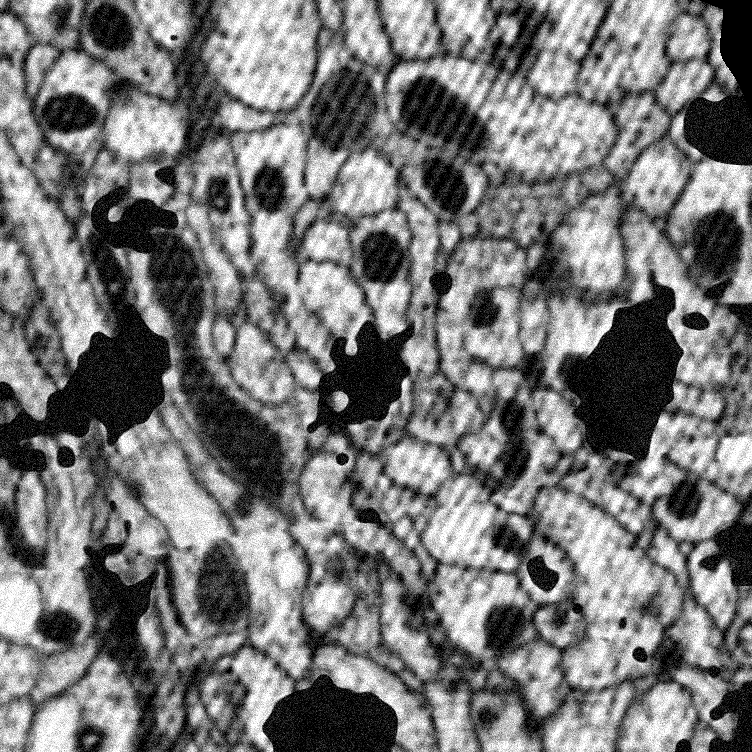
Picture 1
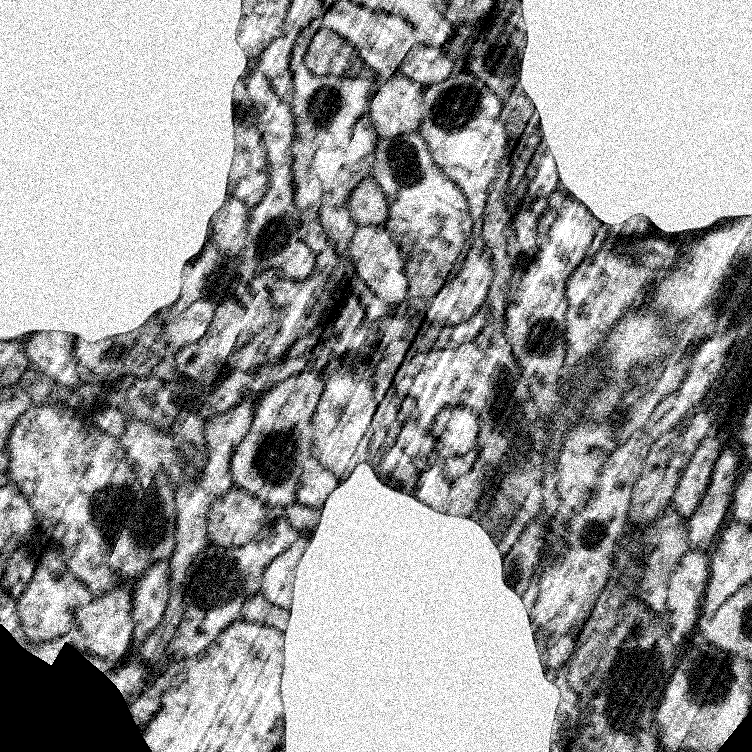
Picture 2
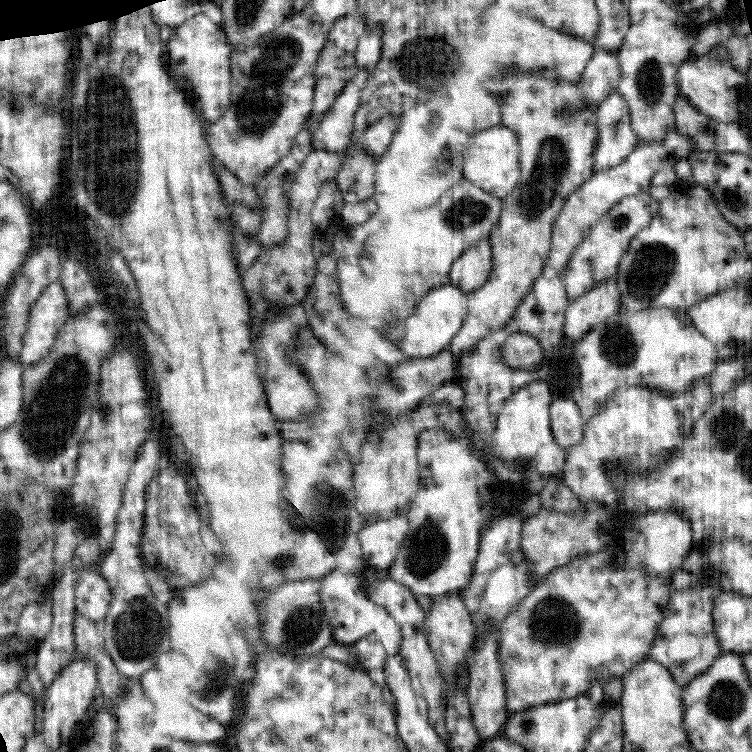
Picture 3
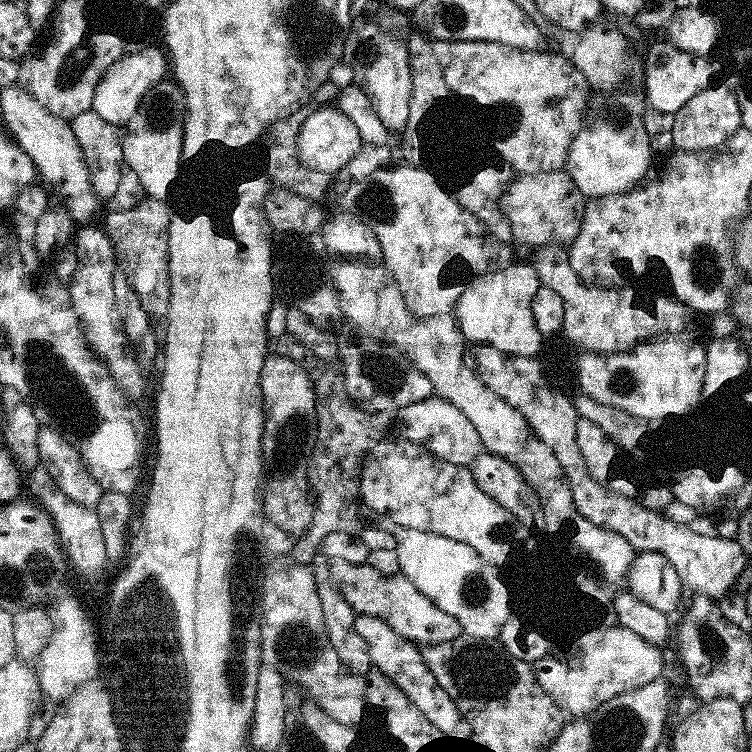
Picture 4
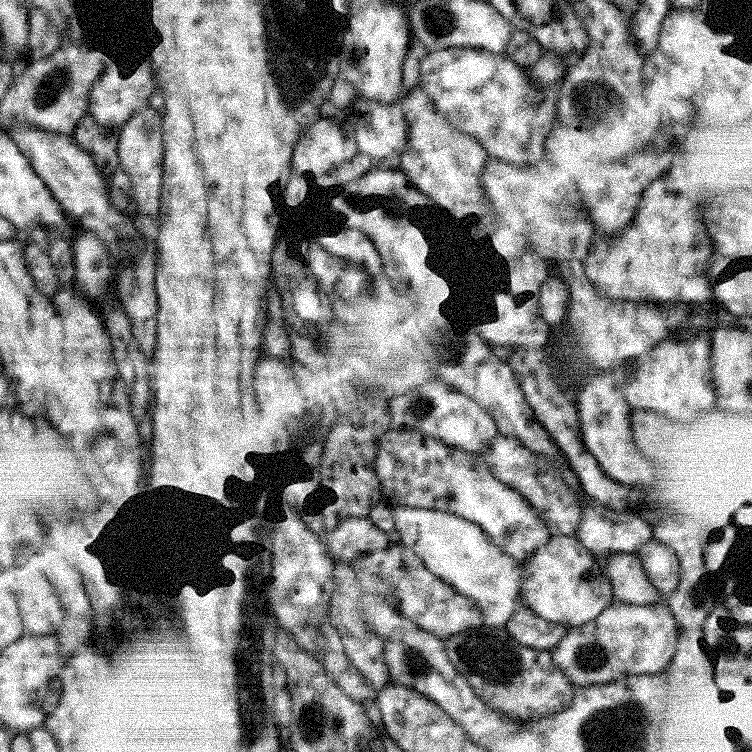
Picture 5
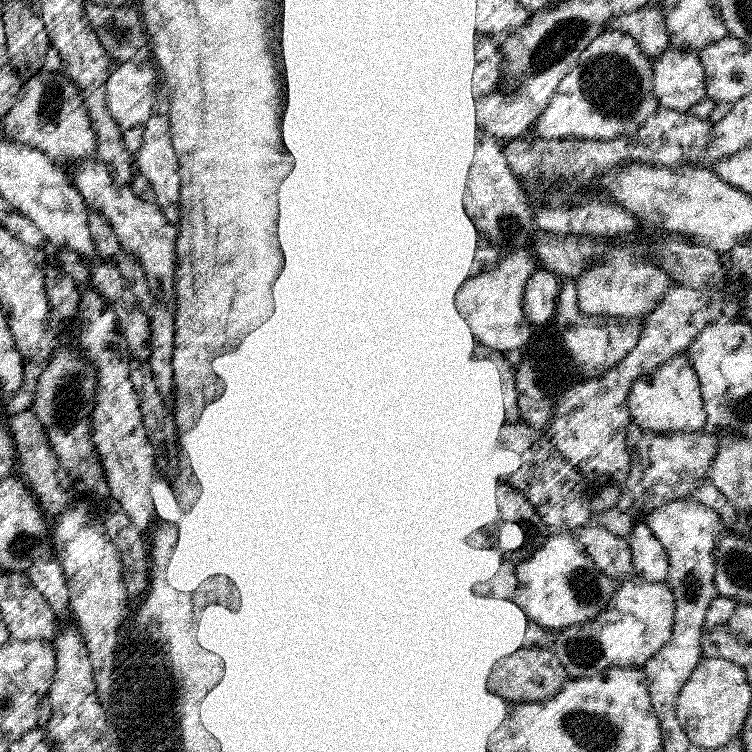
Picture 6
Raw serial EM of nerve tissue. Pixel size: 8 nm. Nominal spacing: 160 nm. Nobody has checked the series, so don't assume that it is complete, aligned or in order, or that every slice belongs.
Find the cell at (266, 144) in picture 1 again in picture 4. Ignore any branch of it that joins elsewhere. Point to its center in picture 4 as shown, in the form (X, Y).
(328, 141)

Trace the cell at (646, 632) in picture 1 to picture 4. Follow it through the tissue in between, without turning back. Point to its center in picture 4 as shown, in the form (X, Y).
(599, 559)

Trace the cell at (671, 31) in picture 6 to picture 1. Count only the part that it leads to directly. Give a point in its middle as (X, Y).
(689, 39)

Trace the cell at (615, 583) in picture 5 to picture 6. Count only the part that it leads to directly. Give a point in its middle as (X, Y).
(612, 554)

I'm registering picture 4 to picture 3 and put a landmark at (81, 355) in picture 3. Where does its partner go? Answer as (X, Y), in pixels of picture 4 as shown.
(94, 435)

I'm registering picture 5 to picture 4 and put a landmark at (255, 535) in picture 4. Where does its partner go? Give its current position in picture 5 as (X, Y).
(266, 527)

